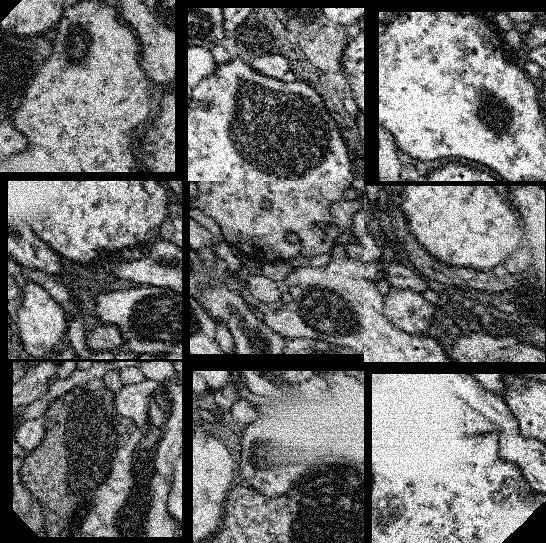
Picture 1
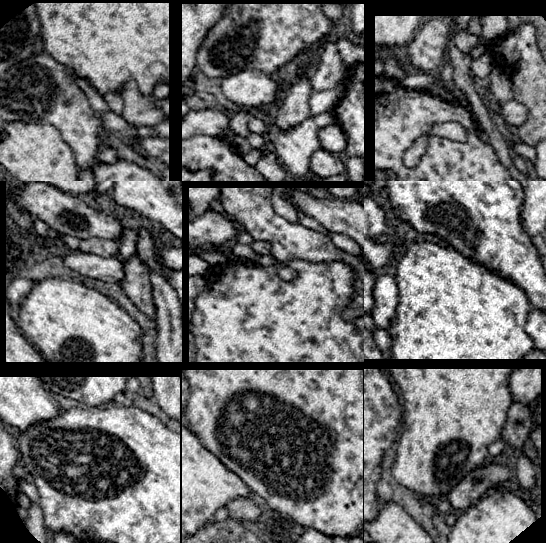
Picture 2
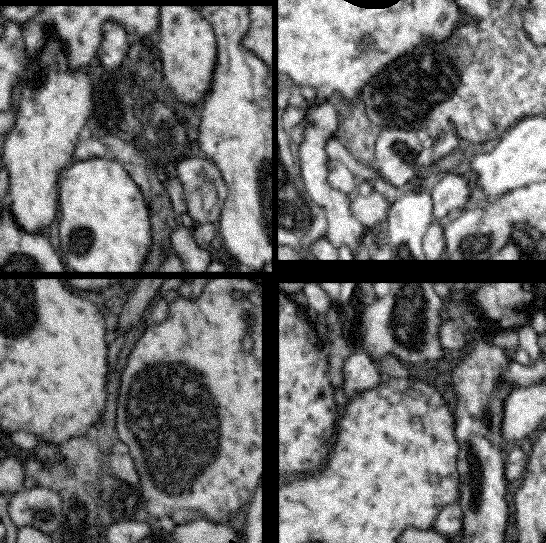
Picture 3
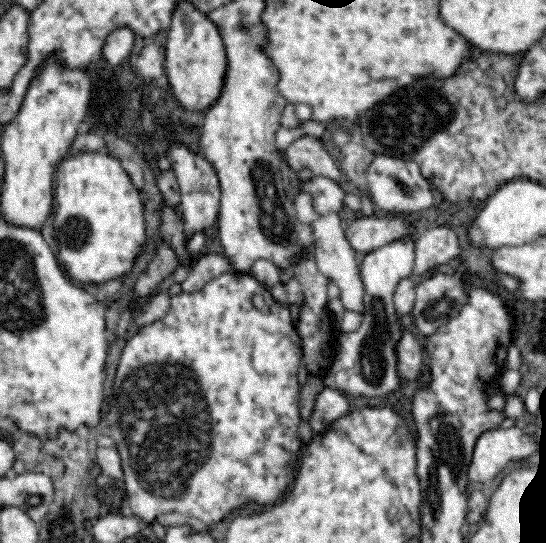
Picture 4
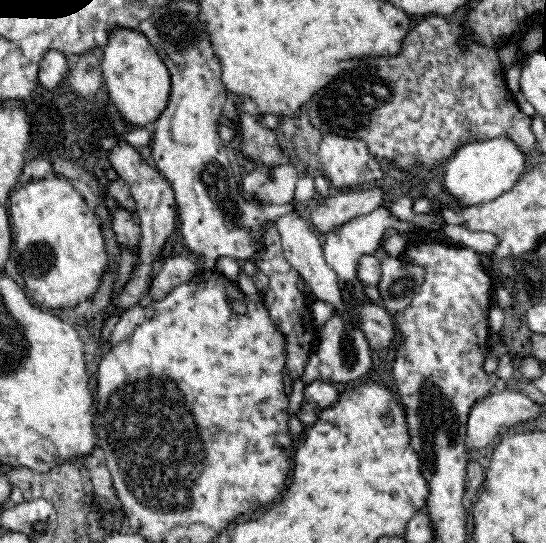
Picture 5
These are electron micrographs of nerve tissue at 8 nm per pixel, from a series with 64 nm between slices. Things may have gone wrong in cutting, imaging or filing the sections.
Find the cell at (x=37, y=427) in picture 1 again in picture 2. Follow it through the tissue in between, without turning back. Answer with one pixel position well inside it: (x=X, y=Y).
(x=513, y=112)

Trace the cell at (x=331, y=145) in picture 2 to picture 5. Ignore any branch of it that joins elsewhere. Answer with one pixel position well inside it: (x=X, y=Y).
(x=396, y=246)

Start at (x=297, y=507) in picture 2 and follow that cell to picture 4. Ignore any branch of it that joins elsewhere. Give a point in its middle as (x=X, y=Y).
(x=206, y=411)

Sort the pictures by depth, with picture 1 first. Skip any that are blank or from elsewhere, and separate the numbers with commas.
1, 3, 4, 5, 2

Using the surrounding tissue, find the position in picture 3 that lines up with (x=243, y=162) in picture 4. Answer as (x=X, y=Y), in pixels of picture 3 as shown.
(x=243, y=160)

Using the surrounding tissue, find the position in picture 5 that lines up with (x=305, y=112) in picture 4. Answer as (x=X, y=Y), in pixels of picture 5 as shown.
(x=250, y=106)

